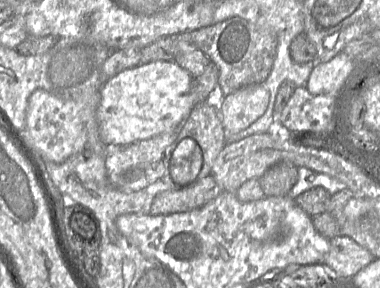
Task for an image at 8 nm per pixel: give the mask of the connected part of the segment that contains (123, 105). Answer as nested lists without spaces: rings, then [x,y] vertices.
[[[153,61],[146,64],[141,64],[137,67],[124,70],[117,74],[116,76],[106,80],[101,89],[100,89],[100,102],[96,109],[96,119],[98,123],[99,134],[102,141],[106,146],[122,146],[122,145],[131,145],[133,143],[150,139],[152,137],[158,136],[167,132],[179,132],[181,131],[181,125],[186,120],[186,118],[191,113],[192,109],[199,102],[195,99],[195,95],[191,90],[191,82],[193,76],[184,68],[182,68],[175,61]]]

